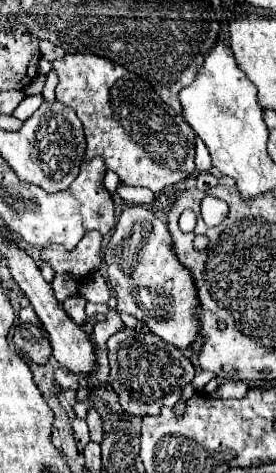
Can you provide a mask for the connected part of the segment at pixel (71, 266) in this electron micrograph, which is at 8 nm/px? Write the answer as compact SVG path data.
M87 233L73 251L49 245L41 249L41 259L51 263L55 273L69 273L75 281L85 281L101 267L101 233Z

